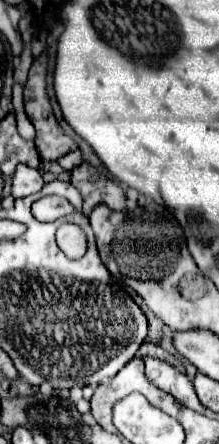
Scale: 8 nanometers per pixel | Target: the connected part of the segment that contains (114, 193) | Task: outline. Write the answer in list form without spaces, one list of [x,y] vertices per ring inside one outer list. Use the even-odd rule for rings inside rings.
[[[83,162],[81,166],[71,170],[71,184],[83,196],[83,212],[85,214],[89,214],[101,202],[109,204],[109,208],[113,208],[113,210],[125,210],[123,188],[87,162]]]

